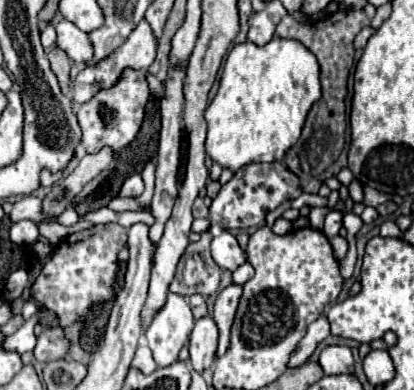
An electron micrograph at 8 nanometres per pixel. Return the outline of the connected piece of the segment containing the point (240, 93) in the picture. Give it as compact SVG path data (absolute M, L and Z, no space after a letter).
M274 38L264 48L252 42L236 44L224 62L218 94L204 112L204 118L208 122L206 154L212 158L212 162L218 162L222 168L228 168L236 174L240 168L252 162L282 160L284 154L298 142L306 114L312 108L312 104L320 98L318 76L320 76L320 66L316 56L298 40Z

